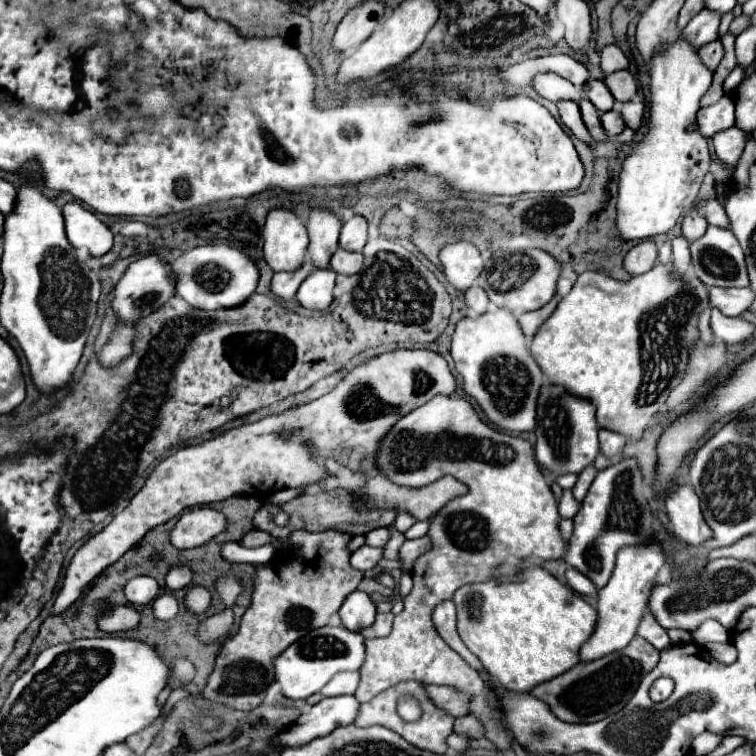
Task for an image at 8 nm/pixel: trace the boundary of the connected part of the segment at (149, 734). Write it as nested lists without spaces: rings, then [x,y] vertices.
[[[165,707],[161,709],[161,715],[159,715],[159,719],[155,721],[155,723],[151,723],[151,727],[147,727],[147,731],[139,731],[139,733],[135,733],[135,735],[131,735],[131,737],[127,737],[127,745],[137,753],[137,755],[143,755],[145,753],[145,749],[153,743],[153,739],[155,739],[155,735],[163,729],[163,721],[165,721],[165,717],[169,715],[169,711],[165,711]]]

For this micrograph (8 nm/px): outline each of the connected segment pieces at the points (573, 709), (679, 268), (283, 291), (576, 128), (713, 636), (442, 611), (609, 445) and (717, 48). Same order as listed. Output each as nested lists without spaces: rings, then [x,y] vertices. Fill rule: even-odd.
[[[635,637],[625,649],[613,651],[611,655],[605,655],[603,659],[579,663],[567,673],[559,675],[557,679],[537,685],[531,693],[537,699],[545,701],[561,721],[593,723],[621,711],[627,705],[627,701],[633,697],[643,675],[647,675],[657,663],[659,663],[659,651],[643,637]]]
[[[675,237],[673,241],[673,273],[681,275],[689,269],[689,241],[685,237]]]
[[[309,259],[303,261],[303,267],[299,267],[299,271],[291,271],[291,273],[275,273],[273,281],[271,281],[271,291],[273,295],[277,295],[279,299],[293,299],[299,285],[305,281],[305,277],[313,271],[313,263]]]
[[[559,101],[557,107],[559,107],[559,113],[561,113],[561,121],[569,127],[569,131],[571,131],[579,141],[591,145],[593,139],[591,139],[585,123],[583,123],[583,119],[581,119],[579,105],[577,105],[575,101]]]
[[[705,621],[695,633],[693,641],[697,645],[707,645],[707,643],[727,643],[729,641],[729,631],[719,625],[717,621]]]
[[[443,601],[435,607],[433,611],[433,623],[437,633],[443,637],[443,641],[455,651],[459,653],[469,667],[473,667],[475,671],[483,671],[483,665],[479,663],[479,659],[465,647],[465,643],[461,641],[461,637],[457,635],[457,615],[455,615],[455,603],[453,601]]]
[[[599,429],[599,445],[601,445],[601,453],[607,455],[611,461],[621,457],[623,445],[625,445],[627,437],[619,435],[615,431],[607,431],[607,429]]]
[[[715,39],[715,41],[711,41],[711,43],[705,43],[705,45],[699,49],[699,55],[701,55],[703,63],[705,63],[707,67],[711,67],[711,71],[715,71],[717,65],[719,65],[719,61],[721,61],[723,55],[725,55],[725,49],[723,49],[721,39]]]

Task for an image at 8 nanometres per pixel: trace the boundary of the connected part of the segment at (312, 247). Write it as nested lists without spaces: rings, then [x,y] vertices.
[[[311,209],[307,219],[307,231],[309,231],[309,247],[307,255],[315,263],[315,267],[329,267],[331,255],[337,251],[337,239],[339,229],[343,221],[337,213],[329,209]]]

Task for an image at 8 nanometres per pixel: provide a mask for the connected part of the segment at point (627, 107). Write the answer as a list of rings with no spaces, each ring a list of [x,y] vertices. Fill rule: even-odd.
[[[633,99],[629,103],[619,105],[619,111],[627,123],[627,127],[631,127],[633,131],[639,131],[643,125],[643,117],[645,117],[645,105],[641,99]]]

